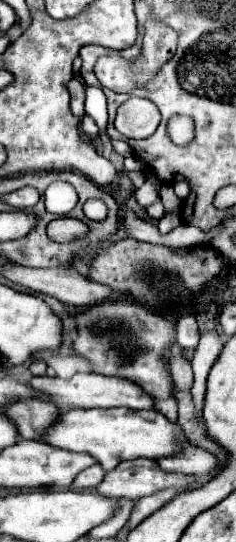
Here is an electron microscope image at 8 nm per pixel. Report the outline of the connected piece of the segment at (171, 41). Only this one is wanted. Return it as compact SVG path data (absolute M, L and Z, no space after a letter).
M152 18L146 21L146 35L143 38L143 46L140 55L134 59L126 59L118 53L114 55L102 55L96 63L96 77L100 83L116 93L130 93L132 89L144 86L176 53L178 35L174 29Z

